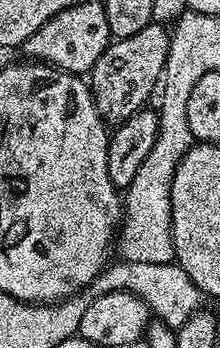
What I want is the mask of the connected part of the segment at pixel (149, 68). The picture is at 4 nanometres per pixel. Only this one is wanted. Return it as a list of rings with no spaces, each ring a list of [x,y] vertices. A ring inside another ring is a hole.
[[[151,22],[147,29],[139,29],[135,37],[113,39],[109,48],[95,61],[91,72],[91,90],[97,111],[106,124],[116,125],[127,121],[146,106],[149,94],[156,92],[165,72],[170,32],[162,24]]]

